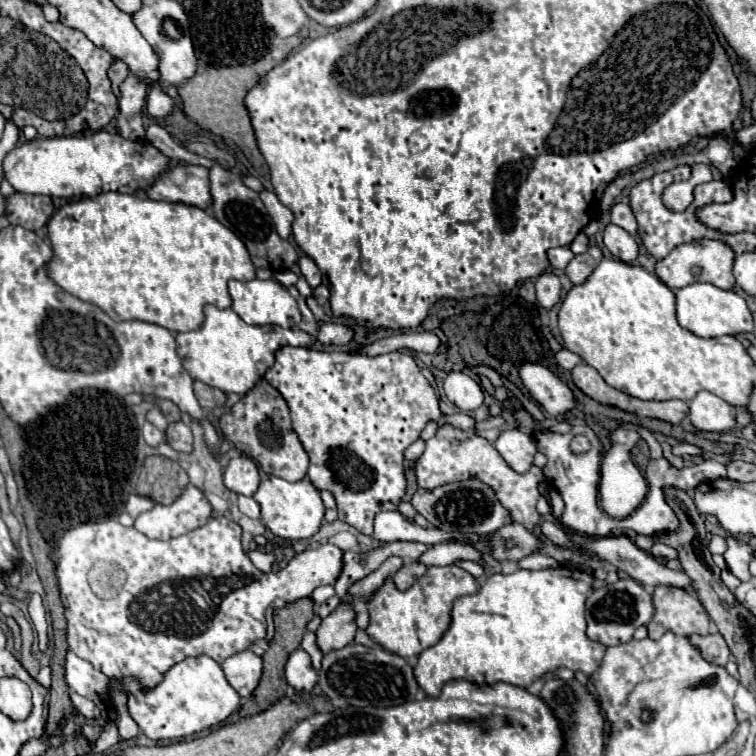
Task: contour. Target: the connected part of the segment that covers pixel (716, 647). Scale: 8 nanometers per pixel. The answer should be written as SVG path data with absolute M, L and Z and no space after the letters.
M714 633L714 635L690 635L690 641L692 645L696 645L702 653L702 657L706 661L712 661L716 665L726 665L728 657L730 657L730 649L724 641L724 637L720 633Z

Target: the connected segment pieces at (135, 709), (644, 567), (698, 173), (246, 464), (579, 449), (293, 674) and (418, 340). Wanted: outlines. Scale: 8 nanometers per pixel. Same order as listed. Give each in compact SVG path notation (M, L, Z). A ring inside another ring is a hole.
M186 657L174 665L164 681L150 691L140 691L136 679L124 679L128 689L128 709L142 733L152 741L180 739L220 725L240 707L240 695L226 681L222 667L212 657Z
M626 535L620 537L602 537L596 541L582 543L588 553L596 553L602 561L608 561L618 571L626 571L632 579L642 585L672 585L682 587L692 593L686 573L672 571L666 565L658 563L650 553L638 549Z
M694 165L692 167L692 177L690 177L690 185L698 185L698 183L706 183L712 179L710 167L708 165Z
M234 457L230 459L228 467L224 469L224 485L238 493L238 495L254 495L260 483L260 475L258 475L258 467L256 463L246 457Z
M574 435L572 441L570 441L570 449L572 449L572 453L576 453L576 455L586 453L586 451L590 451L590 441L588 441L584 435Z
M296 649L290 653L286 663L286 681L298 691L312 691L316 685L316 671L312 667L310 655L304 649Z
M410 331L410 333L398 333L390 335L386 339L380 339L372 345L366 345L360 349L364 355L382 355L392 351L416 351L416 353L436 353L440 347L440 339L434 333L428 331Z

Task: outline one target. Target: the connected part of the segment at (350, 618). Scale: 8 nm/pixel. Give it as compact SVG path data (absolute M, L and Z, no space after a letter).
M338 605L326 619L322 619L322 625L316 631L316 645L326 655L336 649L344 649L352 643L356 633L354 623L354 609L350 605Z

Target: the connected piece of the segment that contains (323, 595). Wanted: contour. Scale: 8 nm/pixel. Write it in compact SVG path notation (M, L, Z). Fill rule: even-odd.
M324 585L324 587L318 587L318 589L312 593L312 601L314 601L316 605L320 605L320 603L324 603L326 599L334 597L334 595L336 595L334 587L332 587L332 585Z

